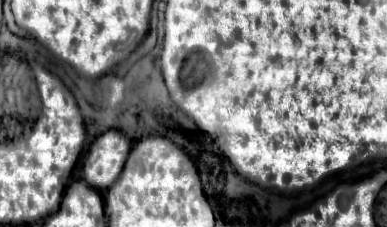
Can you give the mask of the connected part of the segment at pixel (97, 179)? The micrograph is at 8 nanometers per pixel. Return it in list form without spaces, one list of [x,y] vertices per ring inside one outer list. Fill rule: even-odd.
[[[116,129],[100,135],[84,159],[84,181],[96,191],[106,191],[120,177],[130,147],[130,139]]]

